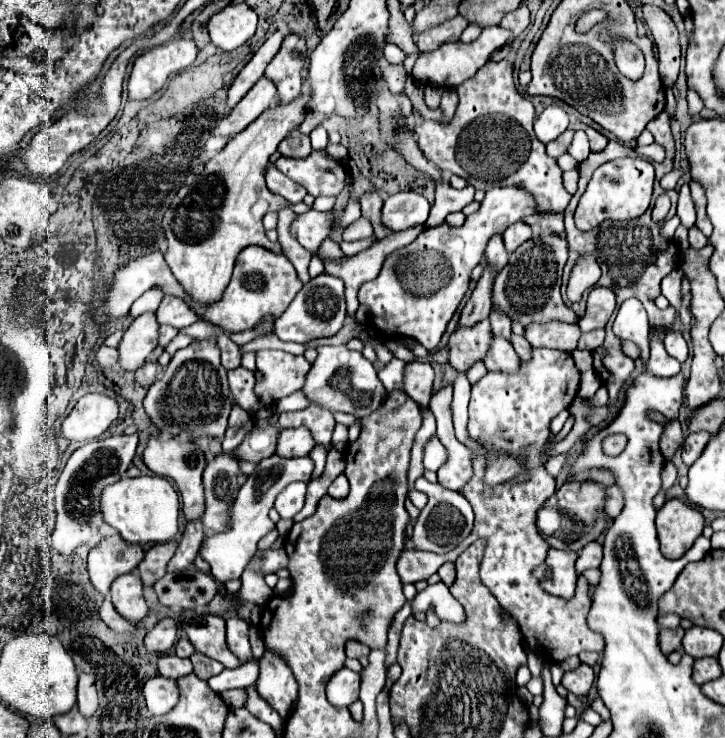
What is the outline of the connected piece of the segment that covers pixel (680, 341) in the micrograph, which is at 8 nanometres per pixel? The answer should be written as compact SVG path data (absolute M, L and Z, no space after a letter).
M668 330L666 336L664 336L664 344L666 344L666 350L672 352L672 356L680 362L684 362L688 358L688 346L686 346L686 340L684 336L678 332L678 330Z

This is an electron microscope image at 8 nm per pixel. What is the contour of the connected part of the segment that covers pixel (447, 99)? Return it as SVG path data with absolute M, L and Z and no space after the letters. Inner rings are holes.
M446 88L444 94L442 94L442 102L440 102L440 108L444 110L444 120L442 122L448 122L452 116L454 116L454 110L456 110L456 104L458 104L458 96L452 88Z

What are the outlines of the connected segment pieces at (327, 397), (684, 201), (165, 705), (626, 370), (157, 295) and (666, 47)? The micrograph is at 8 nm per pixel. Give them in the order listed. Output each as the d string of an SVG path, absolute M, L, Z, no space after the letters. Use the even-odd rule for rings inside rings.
M346 344L340 346L322 346L318 348L318 358L306 374L302 392L312 404L318 404L330 412L346 412L356 418L368 416L374 412L386 396L386 388L376 376L376 368L360 352L348 350Z
M684 184L678 194L680 194L680 198L678 198L678 216L680 216L682 224L684 224L686 228L690 228L690 226L694 226L694 222L696 222L696 208L694 208L694 202L692 202L688 184Z
M154 676L144 684L144 698L146 698L146 708L150 714L166 714L176 706L178 702L178 688L174 680Z
M612 315L606 324L606 340L600 348L592 352L594 356L594 370L598 372L602 384L608 388L610 404L618 400L618 394L624 382L632 374L632 358L624 356L620 350L620 340L612 334L612 325L616 315Z
M152 288L152 290L144 292L144 294L132 304L132 308L130 308L130 318L136 320L138 316L142 316L142 314L146 314L146 312L154 312L154 310L158 308L158 304L160 304L162 298L164 298L164 294L162 294L158 288Z
M642 6L644 22L650 28L656 46L658 46L658 62L660 62L660 76L664 84L672 86L678 78L680 66L680 44L678 44L678 30L672 18L658 6Z

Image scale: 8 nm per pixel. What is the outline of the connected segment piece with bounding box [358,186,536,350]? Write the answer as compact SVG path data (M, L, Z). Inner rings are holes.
M516 186L492 188L486 192L480 210L468 216L462 228L450 228L448 224L426 228L412 244L392 252L386 258L378 278L360 286L358 300L370 308L370 326L384 338L406 336L418 340L426 350L434 350L470 286L470 270L480 264L490 236L502 234L510 224L534 212L536 198L528 190ZM434 270L446 270L446 286L434 290L432 294L416 294L416 290L428 290L422 288L422 282L434 282Z

